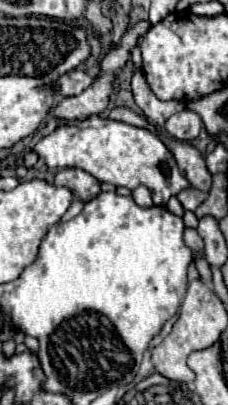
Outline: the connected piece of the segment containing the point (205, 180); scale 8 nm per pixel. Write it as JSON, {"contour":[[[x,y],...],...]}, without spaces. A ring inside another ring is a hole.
{"contour":[[[168,140],[166,142],[168,150],[174,154],[174,160],[182,174],[188,178],[192,188],[198,188],[202,192],[208,192],[212,186],[212,174],[206,168],[206,162],[202,154],[188,142],[178,142],[178,140]]]}

